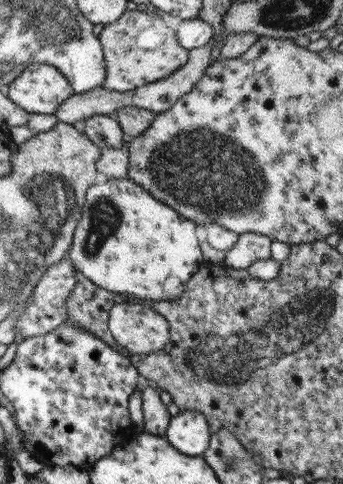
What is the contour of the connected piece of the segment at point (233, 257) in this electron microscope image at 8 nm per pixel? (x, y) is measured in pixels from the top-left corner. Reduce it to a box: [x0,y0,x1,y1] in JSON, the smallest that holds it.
[222,232,270,268]

